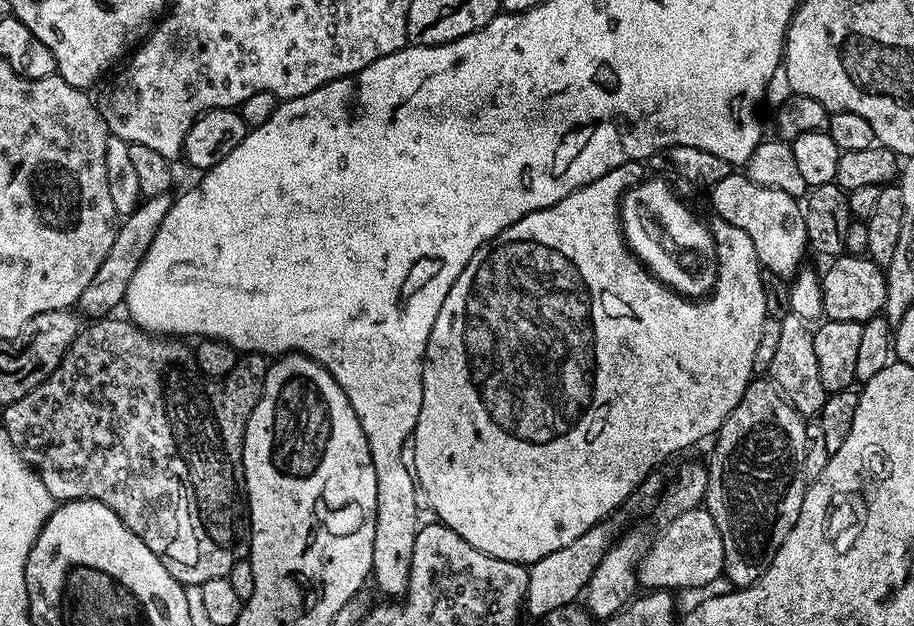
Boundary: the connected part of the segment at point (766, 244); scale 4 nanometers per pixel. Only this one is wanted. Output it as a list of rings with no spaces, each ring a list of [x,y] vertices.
[[[734,170],[726,178],[722,178],[722,182],[711,188],[710,196],[712,208],[719,219],[750,234],[750,242],[754,242],[760,267],[765,273],[773,272],[776,276],[791,278],[800,271],[805,263],[804,251],[807,253],[810,245],[804,209],[797,197],[782,190],[774,190],[770,186],[758,186],[758,182],[754,182],[740,170]]]

